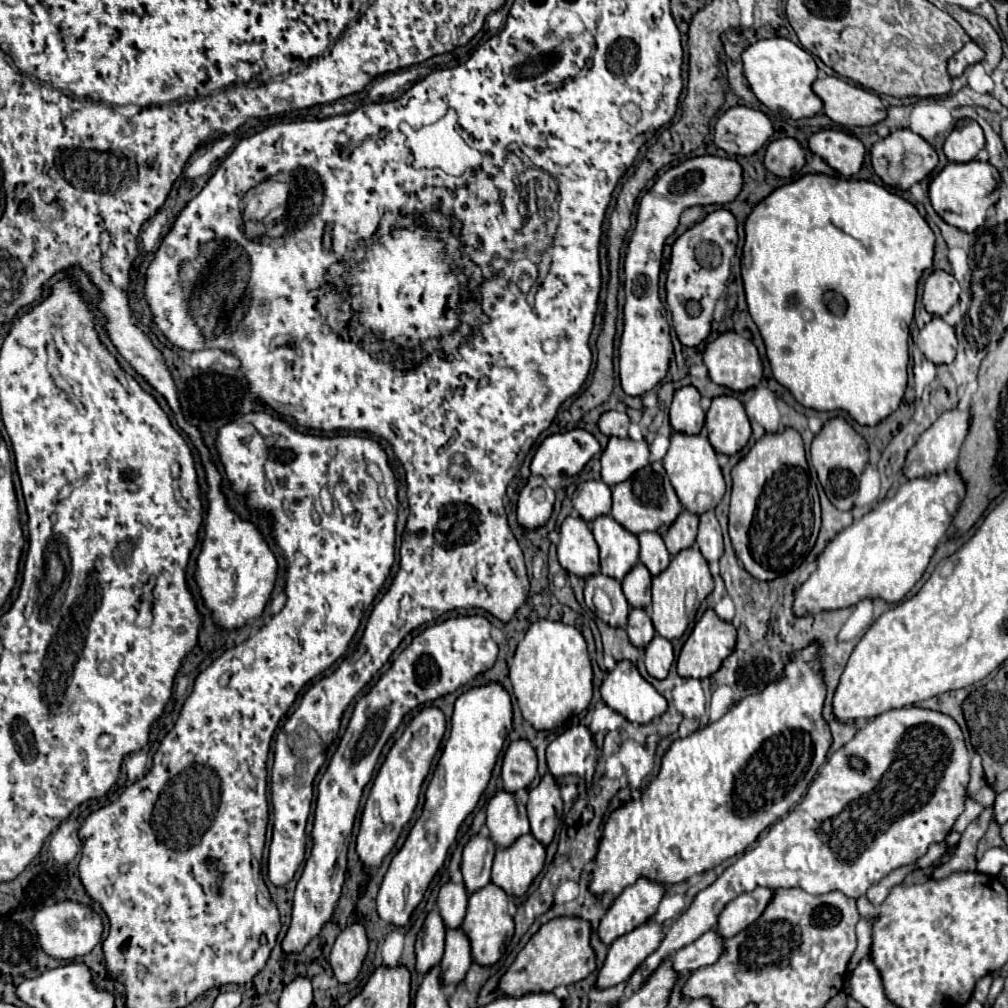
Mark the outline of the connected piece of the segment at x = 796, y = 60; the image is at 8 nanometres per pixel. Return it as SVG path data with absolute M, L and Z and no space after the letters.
M772 37L752 43L744 53L744 77L750 83L750 89L758 97L760 103L764 103L772 111L784 111L792 119L804 119L812 117L822 111L822 101L812 91L812 83L816 81L818 67L814 57L804 51L800 45L784 39L784 37Z

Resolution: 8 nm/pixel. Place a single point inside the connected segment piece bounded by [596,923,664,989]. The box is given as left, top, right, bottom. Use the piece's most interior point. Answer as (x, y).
(627, 952)

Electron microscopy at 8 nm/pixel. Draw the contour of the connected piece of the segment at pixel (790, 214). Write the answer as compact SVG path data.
M808 173L792 183L786 183L772 191L766 199L762 199L746 219L746 243L742 251L742 279L750 315L760 329L760 335L766 345L766 355L770 359L772 373L778 383L788 387L798 403L804 407L812 407L816 411L834 411L844 409L848 411L860 425L876 425L878 421L886 419L892 411L898 409L900 399L906 391L906 369L908 369L910 337L909 325L914 315L914 301L916 301L916 287L922 271L932 267L934 259L934 233L918 209L900 195L890 193L888 189L860 179L844 179L844 177L830 177L820 173Z

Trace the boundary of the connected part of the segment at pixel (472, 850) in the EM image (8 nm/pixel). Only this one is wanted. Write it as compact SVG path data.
M486 831L472 835L470 841L466 843L462 855L462 877L468 893L474 893L476 889L490 883L494 853L496 853L496 845L486 835Z

